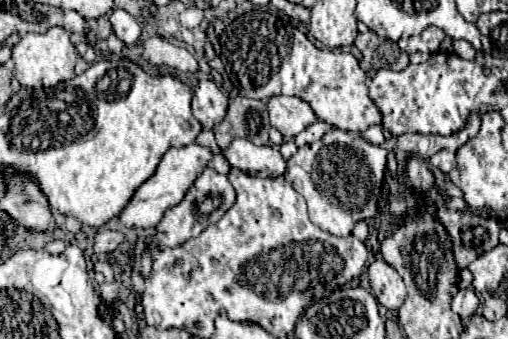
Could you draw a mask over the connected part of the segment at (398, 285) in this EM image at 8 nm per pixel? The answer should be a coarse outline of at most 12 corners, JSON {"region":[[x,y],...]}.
{"region":[[384,261],[368,267],[370,287],[386,309],[406,299],[402,277]]}

